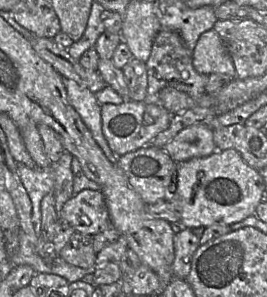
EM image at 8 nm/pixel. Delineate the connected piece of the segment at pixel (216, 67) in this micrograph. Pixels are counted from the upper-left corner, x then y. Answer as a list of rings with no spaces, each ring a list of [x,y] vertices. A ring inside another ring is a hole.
[[[214,29],[200,35],[192,52],[192,59],[194,69],[200,74],[225,74],[235,78],[234,62]]]

